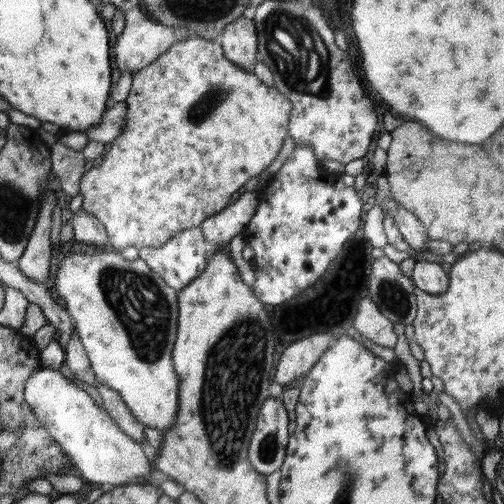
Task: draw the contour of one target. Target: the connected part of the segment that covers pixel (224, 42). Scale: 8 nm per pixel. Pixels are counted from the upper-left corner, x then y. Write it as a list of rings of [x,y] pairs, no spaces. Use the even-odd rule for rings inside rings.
[[[240,15],[228,23],[219,36],[224,56],[240,68],[250,70],[257,62],[257,34],[254,21]]]

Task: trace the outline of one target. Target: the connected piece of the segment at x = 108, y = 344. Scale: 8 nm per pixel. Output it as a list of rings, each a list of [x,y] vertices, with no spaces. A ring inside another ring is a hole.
[[[96,250],[96,252],[64,252],[57,259],[53,288],[58,300],[66,302],[75,332],[96,377],[96,384],[104,383],[116,389],[122,401],[138,422],[155,430],[167,432],[174,423],[178,411],[178,376],[172,365],[172,346],[177,337],[178,291],[171,288],[157,272],[152,271],[146,261],[138,257],[126,260],[120,251]]]

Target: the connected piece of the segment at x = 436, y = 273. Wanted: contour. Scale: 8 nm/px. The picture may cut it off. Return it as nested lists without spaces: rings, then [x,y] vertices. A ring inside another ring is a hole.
[[[416,260],[412,280],[418,289],[432,296],[442,295],[449,286],[449,274],[436,262]]]

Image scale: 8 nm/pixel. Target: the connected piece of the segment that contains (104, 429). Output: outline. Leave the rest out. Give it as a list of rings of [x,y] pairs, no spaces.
[[[38,367],[36,373],[32,373],[24,381],[24,398],[34,412],[39,424],[47,431],[47,434],[62,447],[62,450],[70,456],[74,468],[80,470],[80,476],[90,482],[103,486],[128,485],[138,477],[145,478],[152,467],[150,461],[144,455],[140,443],[130,439],[112,421],[112,417],[104,408],[99,407],[94,399],[82,388],[75,384],[76,380],[70,380],[59,370],[50,370],[46,367]]]

